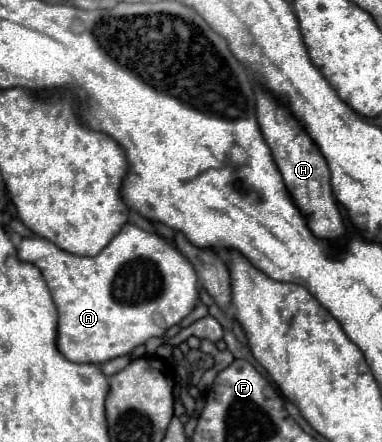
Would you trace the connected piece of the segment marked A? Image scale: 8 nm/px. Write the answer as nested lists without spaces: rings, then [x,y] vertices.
[[[125,224],[121,232],[107,244],[107,248],[93,258],[69,254],[41,236],[23,238],[17,256],[23,262],[35,264],[43,272],[59,312],[57,348],[71,362],[103,364],[107,360],[125,356],[133,348],[145,344],[149,338],[163,338],[167,330],[189,316],[199,302],[197,272],[193,264],[159,234],[141,230],[133,224]]]

